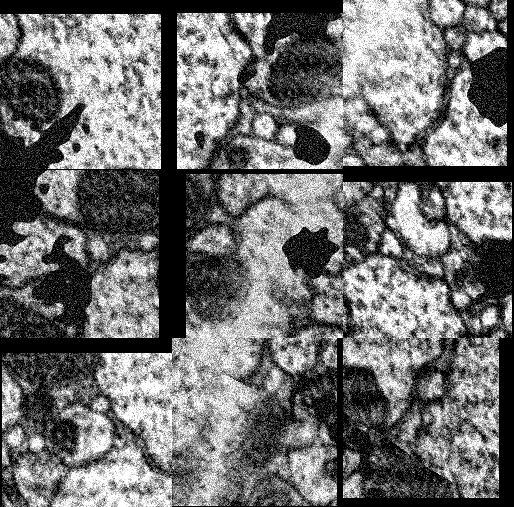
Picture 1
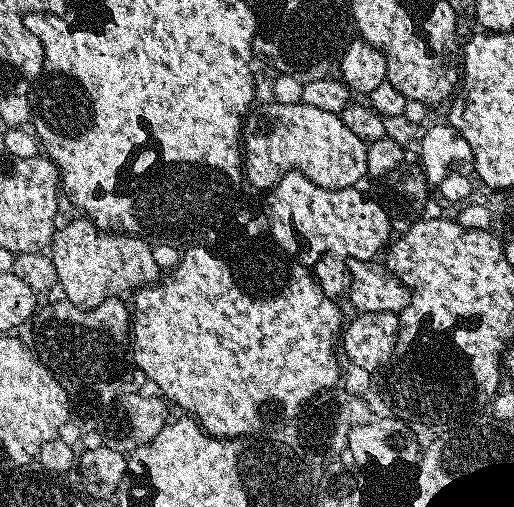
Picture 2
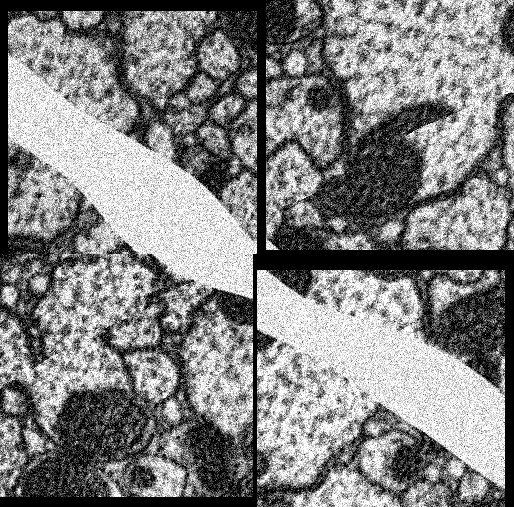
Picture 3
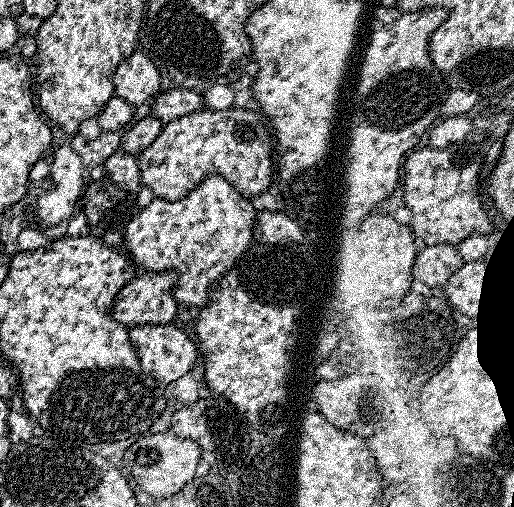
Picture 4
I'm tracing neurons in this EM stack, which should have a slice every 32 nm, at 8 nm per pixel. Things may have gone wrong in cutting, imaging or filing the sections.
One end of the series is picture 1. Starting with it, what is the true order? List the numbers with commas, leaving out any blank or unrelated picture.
1, 3, 4, 2

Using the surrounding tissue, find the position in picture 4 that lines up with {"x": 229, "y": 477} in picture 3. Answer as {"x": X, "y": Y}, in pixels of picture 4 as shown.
{"x": 245, "y": 454}

